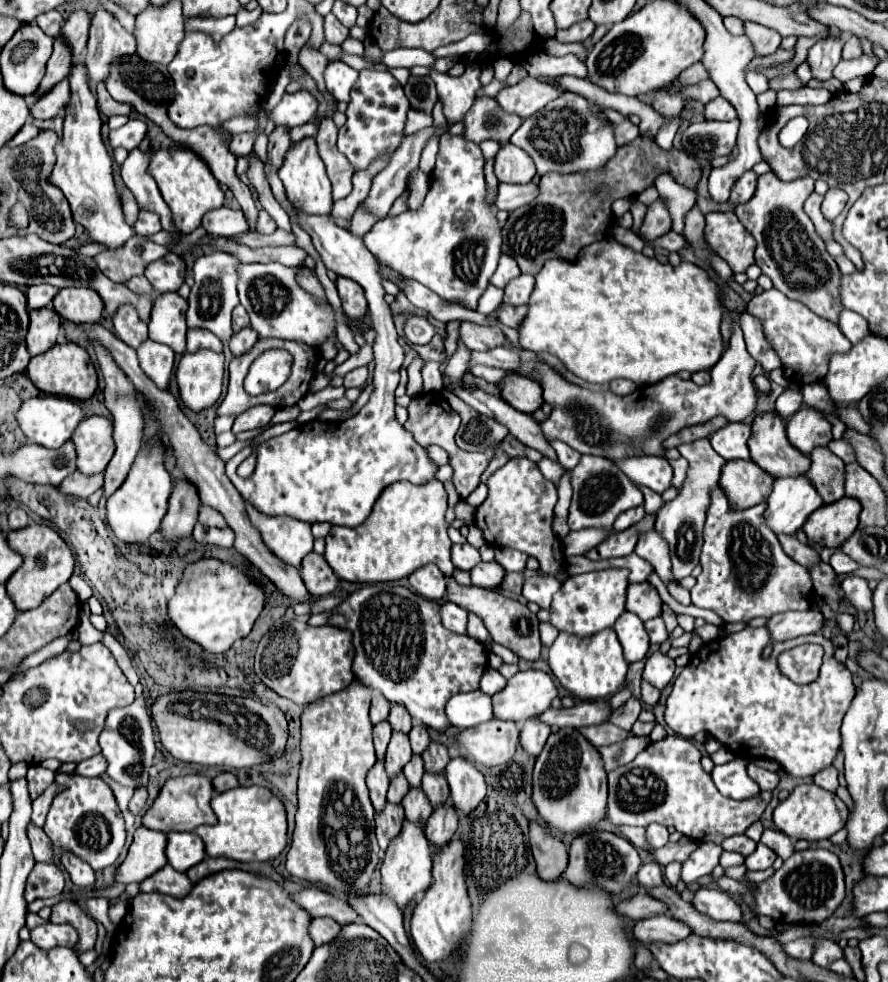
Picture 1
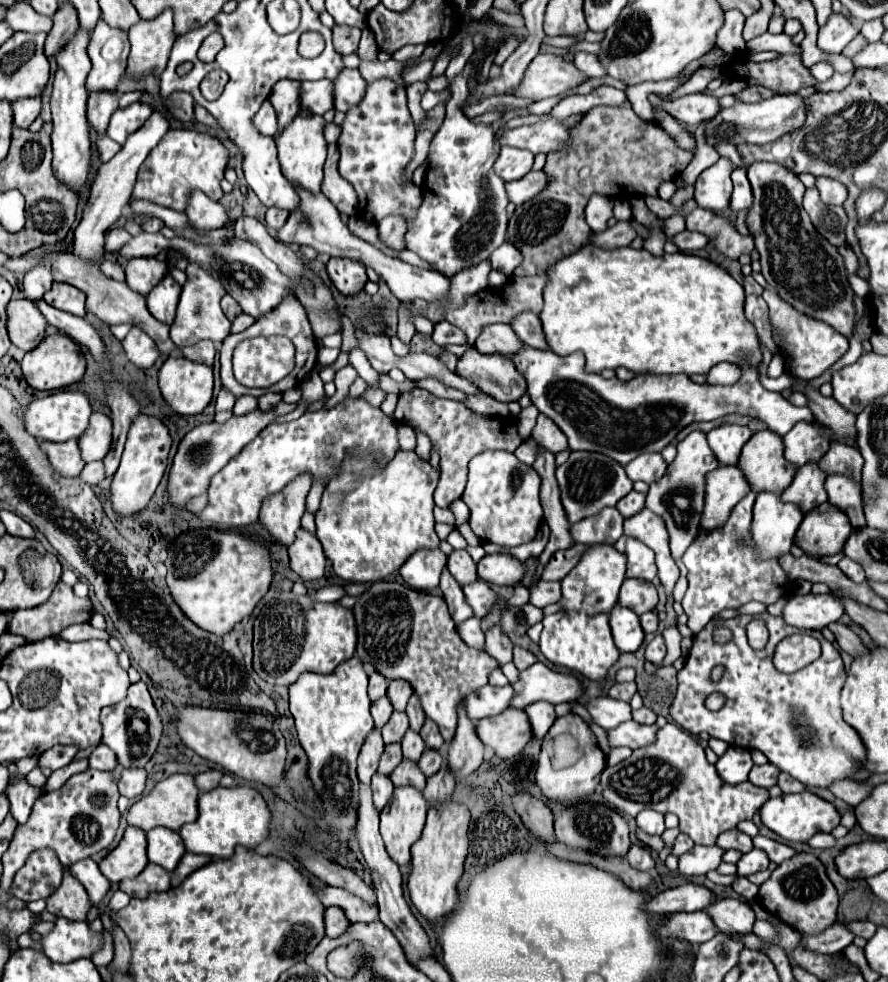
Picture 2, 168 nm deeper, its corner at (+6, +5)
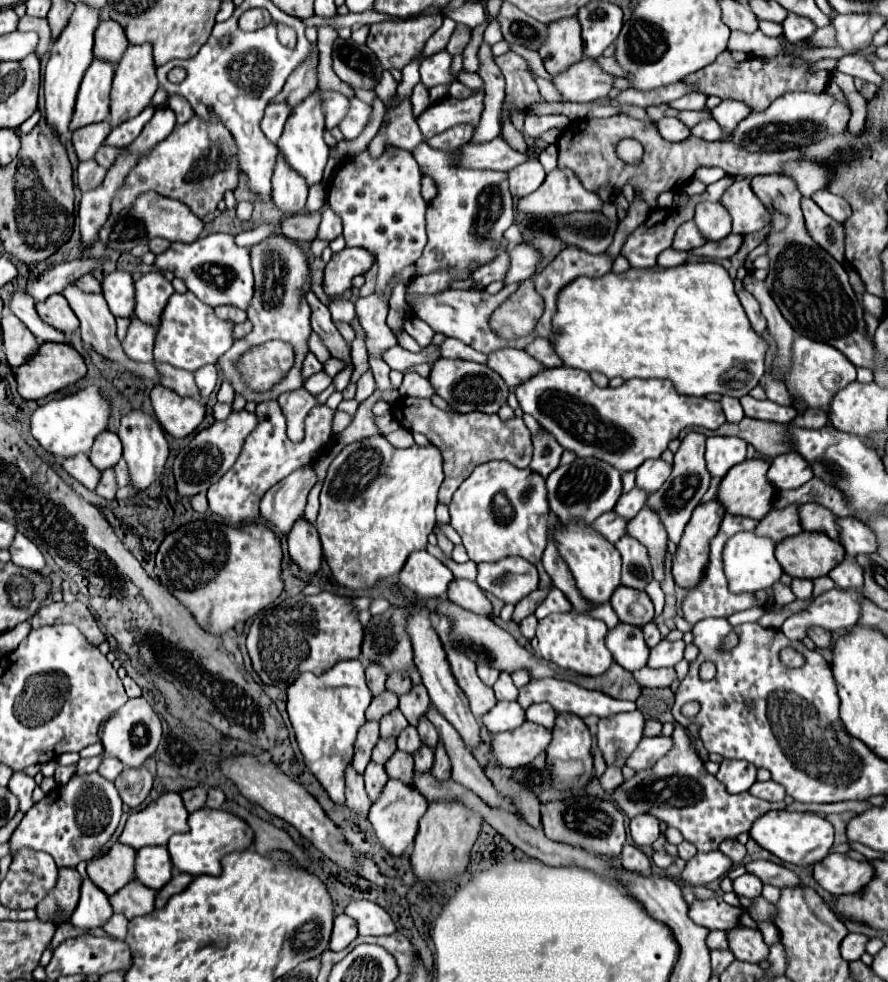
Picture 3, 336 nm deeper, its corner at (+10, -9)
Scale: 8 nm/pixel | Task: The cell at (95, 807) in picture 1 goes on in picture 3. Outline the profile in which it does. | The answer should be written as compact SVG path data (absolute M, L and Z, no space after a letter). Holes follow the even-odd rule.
M98 773L72 777L66 785L54 787L42 801L38 801L22 819L10 839L10 855L30 847L46 851L54 857L60 869L76 867L80 861L98 857L100 849L114 835L122 817L122 801L112 781L102 779Z

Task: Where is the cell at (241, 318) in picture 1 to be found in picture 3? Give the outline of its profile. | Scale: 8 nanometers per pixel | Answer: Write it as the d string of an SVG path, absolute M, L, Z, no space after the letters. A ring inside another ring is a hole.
M216 307L214 311L216 311L218 319L222 319L222 321L234 321L234 323L238 323L240 317L234 317L234 315L242 315L244 317L244 313L238 311L238 309L234 309L234 307Z

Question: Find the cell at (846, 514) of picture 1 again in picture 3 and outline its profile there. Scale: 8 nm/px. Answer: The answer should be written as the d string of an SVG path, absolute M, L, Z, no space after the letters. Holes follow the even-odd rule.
M802 531L776 547L776 559L790 577L816 579L828 575L846 557L844 547L824 533Z

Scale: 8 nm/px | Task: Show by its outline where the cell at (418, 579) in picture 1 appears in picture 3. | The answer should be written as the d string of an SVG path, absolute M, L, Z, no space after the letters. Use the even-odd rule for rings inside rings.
M416 551L408 557L404 569L398 575L398 585L410 591L418 599L444 597L448 583L454 579L450 569L442 565L428 551Z

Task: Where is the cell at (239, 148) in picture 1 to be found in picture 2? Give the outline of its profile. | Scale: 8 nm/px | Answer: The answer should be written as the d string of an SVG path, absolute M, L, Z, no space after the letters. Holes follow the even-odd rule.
M270 101L262 103L260 111L254 117L254 125L264 135L276 135L278 133L278 119L276 119L276 111L274 111Z

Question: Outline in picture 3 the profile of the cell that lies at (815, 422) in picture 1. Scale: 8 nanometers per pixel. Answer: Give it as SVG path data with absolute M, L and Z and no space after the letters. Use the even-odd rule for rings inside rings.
M788 451L774 457L768 469L768 479L776 489L796 489L812 477L814 473L810 463L806 463L806 459L796 451Z

